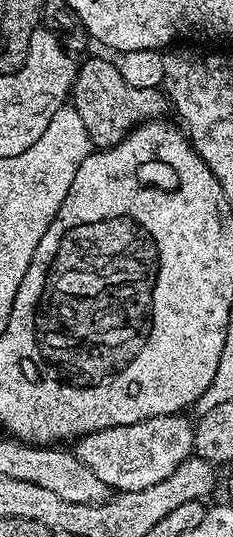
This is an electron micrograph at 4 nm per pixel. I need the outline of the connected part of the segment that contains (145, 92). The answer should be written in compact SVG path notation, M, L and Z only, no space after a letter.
M90 58L79 65L78 75L74 77L72 105L80 112L84 128L88 128L91 143L105 148L122 141L135 126L161 119L168 110L168 99L161 89L132 88L111 59L109 62L106 58Z

